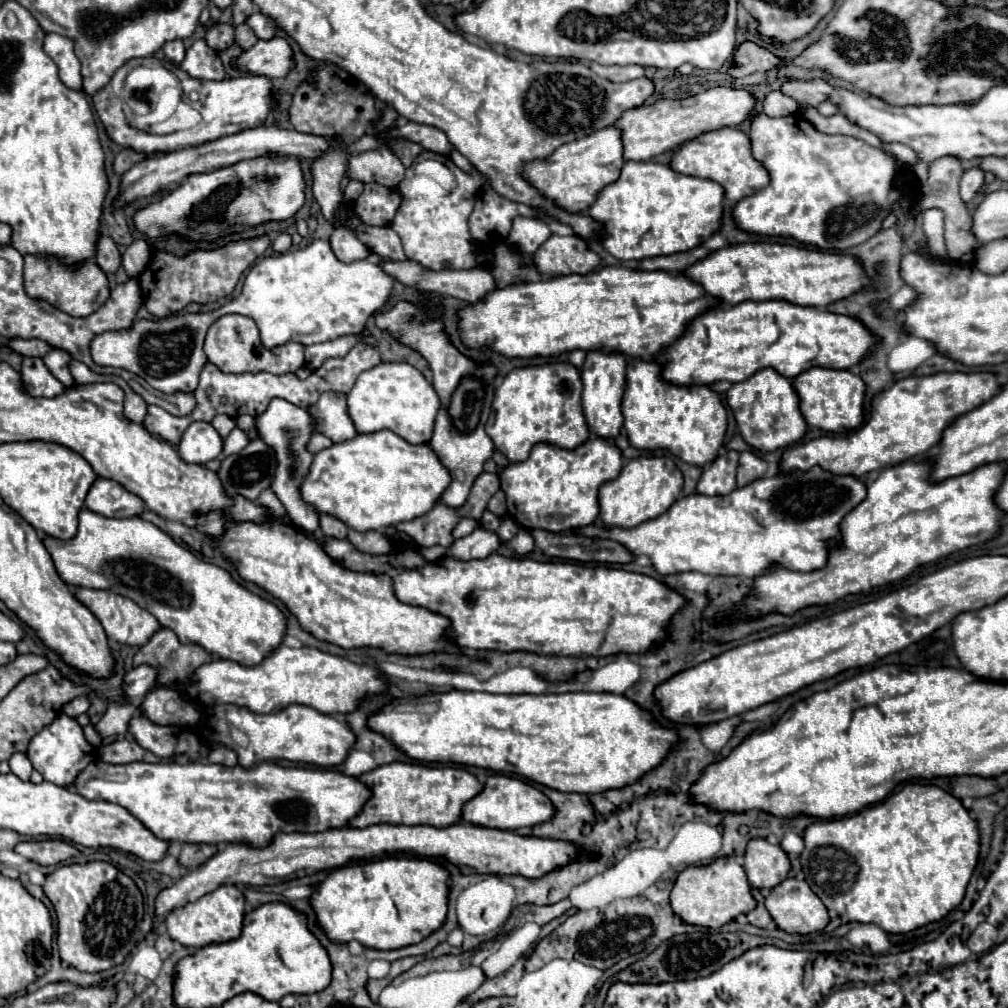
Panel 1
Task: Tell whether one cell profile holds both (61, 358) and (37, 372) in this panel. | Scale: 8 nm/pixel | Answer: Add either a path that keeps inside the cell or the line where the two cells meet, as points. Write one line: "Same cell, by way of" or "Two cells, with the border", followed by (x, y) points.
Two cells, with the border (42, 358), (48, 370), (67, 389)

